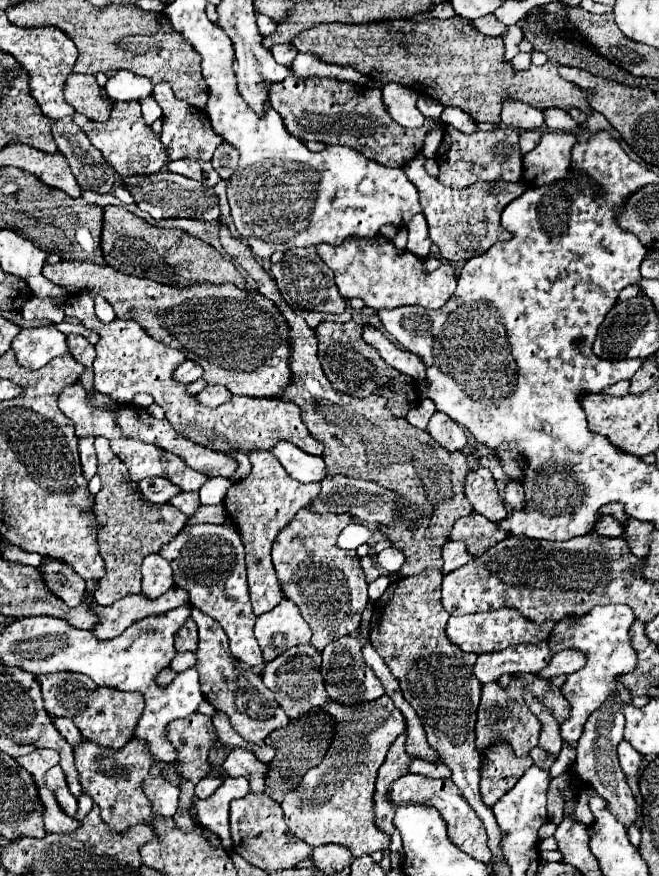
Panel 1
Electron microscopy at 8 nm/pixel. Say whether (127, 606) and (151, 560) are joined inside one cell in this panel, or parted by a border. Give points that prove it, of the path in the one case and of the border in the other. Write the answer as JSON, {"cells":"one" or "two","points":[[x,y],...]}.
{"cells":"two","points":[[141,593],[144,597],[148,597],[149,600],[158,600],[158,597],[160,597],[160,595],[167,593],[168,589],[171,589],[174,586]]}

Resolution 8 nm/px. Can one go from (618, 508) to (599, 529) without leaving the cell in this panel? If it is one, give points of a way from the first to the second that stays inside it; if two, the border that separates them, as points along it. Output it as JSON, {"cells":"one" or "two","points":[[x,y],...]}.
{"cells":"two","points":[[600,517],[612,516],[614,517],[614,519],[623,522]]}

